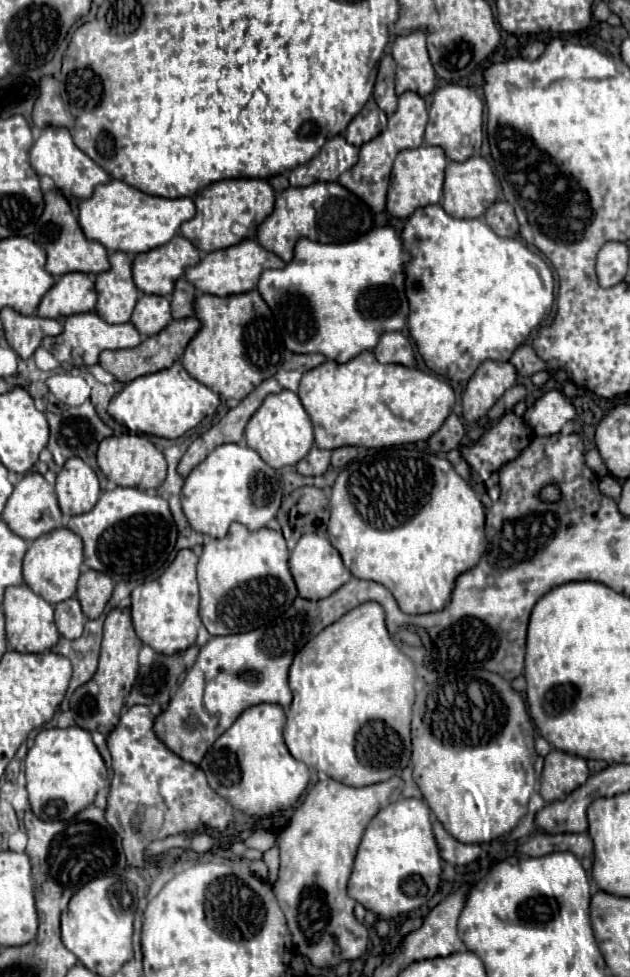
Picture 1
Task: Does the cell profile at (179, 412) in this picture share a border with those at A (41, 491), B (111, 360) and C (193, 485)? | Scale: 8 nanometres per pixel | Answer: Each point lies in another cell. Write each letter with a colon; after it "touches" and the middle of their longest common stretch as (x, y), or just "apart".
A: apart
B: touches (151, 372)
C: apart

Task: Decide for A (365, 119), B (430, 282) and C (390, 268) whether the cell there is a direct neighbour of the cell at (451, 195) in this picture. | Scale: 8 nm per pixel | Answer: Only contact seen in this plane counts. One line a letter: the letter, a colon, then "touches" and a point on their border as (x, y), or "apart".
A: apart
B: touches (455, 216)
C: apart

